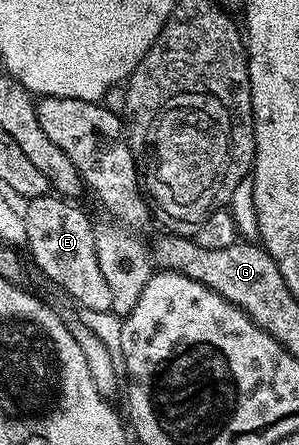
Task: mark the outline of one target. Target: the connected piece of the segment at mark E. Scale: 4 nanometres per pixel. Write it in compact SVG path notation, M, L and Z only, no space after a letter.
M48 193L36 199L26 200L22 208L25 225L26 250L31 250L31 259L39 266L39 271L51 283L56 283L71 299L76 299L78 306L85 309L110 311L113 305L113 293L101 273L101 265L97 265L97 245L95 244L95 223L81 208L78 202L55 193Z

